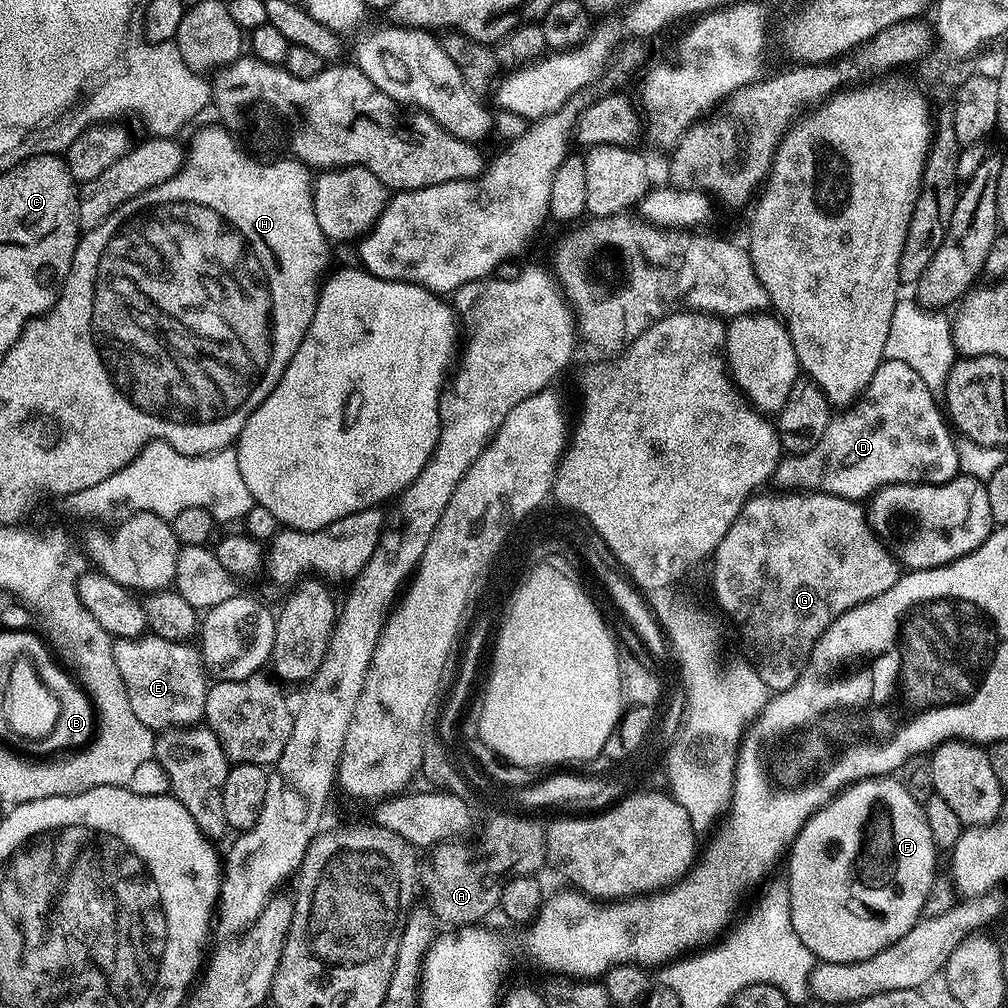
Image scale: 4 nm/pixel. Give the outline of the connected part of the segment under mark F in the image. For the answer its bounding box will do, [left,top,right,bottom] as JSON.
[786,775,938,964]

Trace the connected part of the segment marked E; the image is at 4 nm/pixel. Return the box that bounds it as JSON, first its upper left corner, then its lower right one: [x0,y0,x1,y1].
[112,634,210,733]

